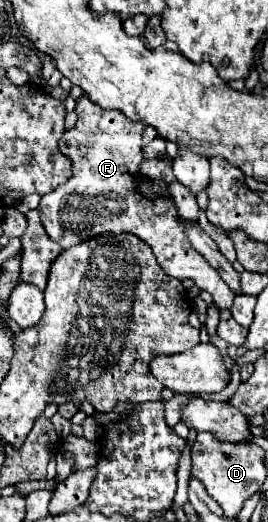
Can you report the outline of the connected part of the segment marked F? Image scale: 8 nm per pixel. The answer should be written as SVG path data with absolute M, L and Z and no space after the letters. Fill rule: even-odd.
M87 96L77 100L75 112L79 116L75 128L67 130L59 142L63 154L73 160L73 176L53 192L45 194L37 208L49 238L63 248L71 248L101 234L135 234L151 246L159 266L171 278L191 278L199 290L213 296L219 308L229 308L235 294L221 280L217 270L189 244L189 238L177 220L173 200L157 196L153 182L139 170L143 162L141 132L145 124L133 124L123 112L105 110ZM73 150L83 150L83 154Z

